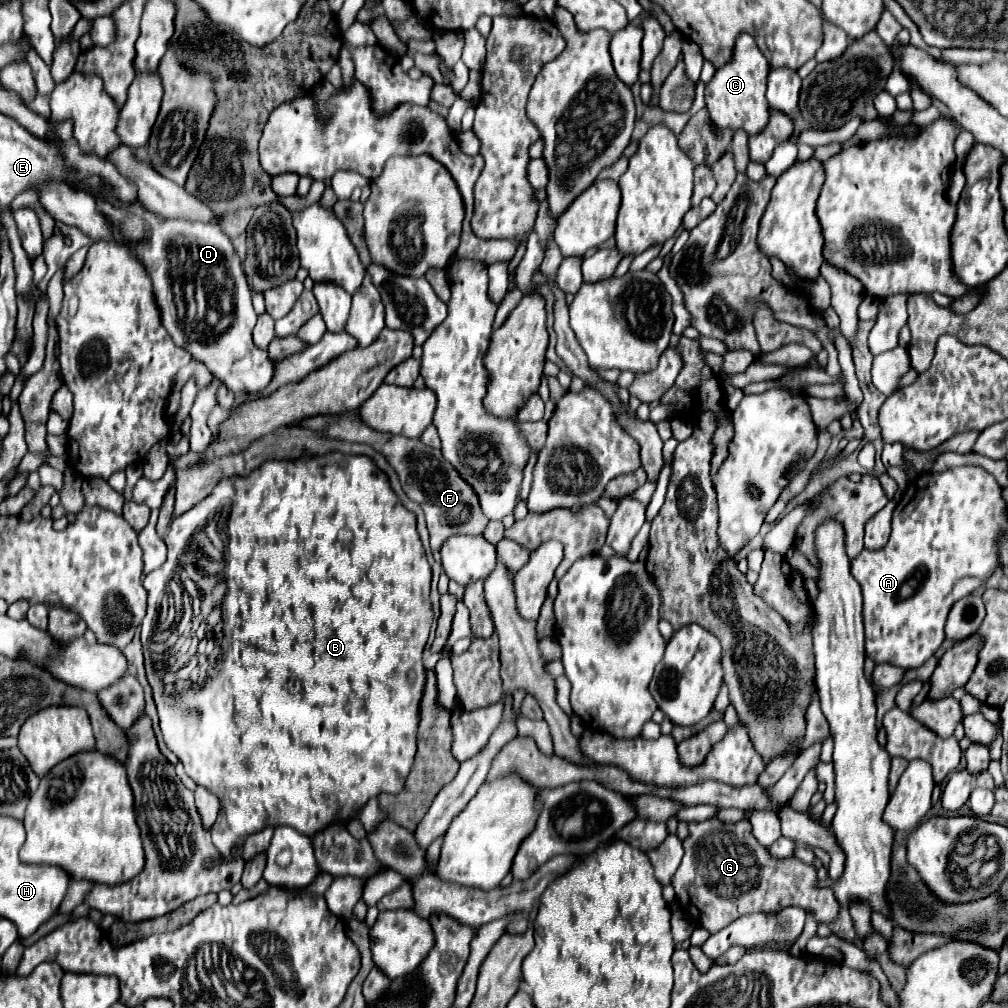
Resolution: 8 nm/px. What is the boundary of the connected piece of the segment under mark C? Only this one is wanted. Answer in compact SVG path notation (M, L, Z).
M740 32L732 48L730 64L720 66L712 80L706 84L706 108L716 128L742 128L748 134L758 134L768 124L768 100L764 96L768 70L770 64L760 52L756 40L746 32Z

